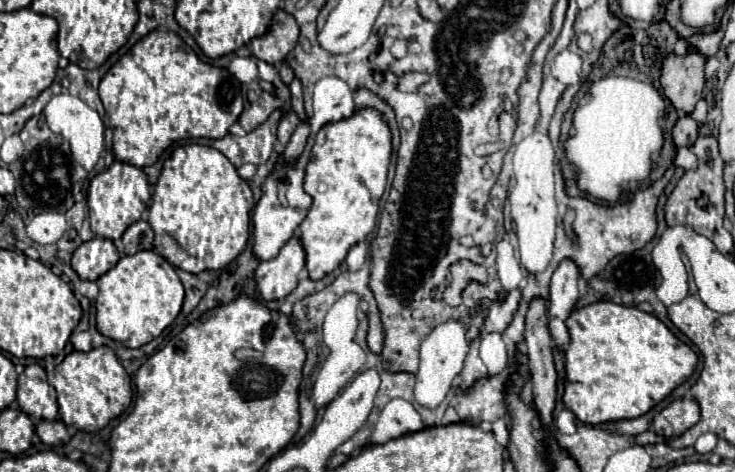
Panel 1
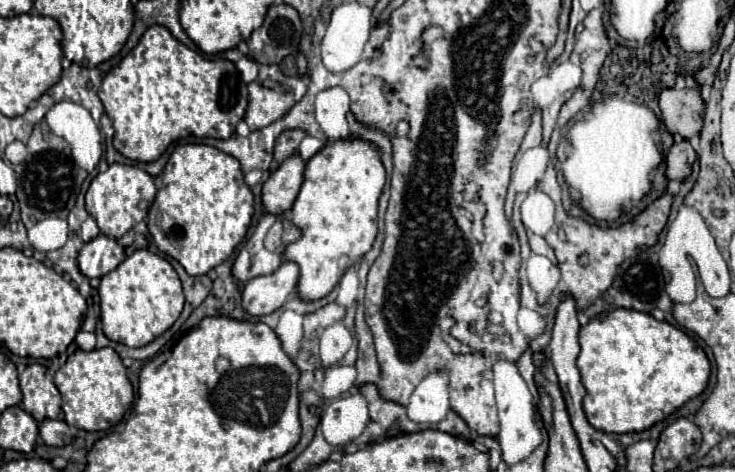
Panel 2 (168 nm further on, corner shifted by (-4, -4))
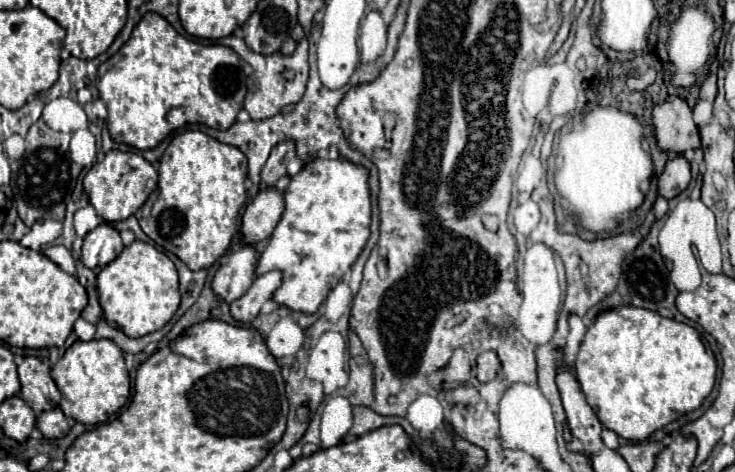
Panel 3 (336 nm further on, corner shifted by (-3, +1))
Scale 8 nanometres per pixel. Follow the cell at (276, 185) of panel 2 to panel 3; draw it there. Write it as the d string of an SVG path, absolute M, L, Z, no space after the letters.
M264 189L260 191L246 207L242 215L240 243L244 245L258 245L260 241L268 239L274 227L280 221L284 211L284 195L278 189Z

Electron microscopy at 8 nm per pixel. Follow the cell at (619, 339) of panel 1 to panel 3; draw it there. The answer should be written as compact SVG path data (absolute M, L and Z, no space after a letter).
M624 305L600 313L588 327L576 359L576 377L588 405L596 411L602 425L616 431L622 439L646 441L678 415L692 413L702 405L716 381L716 357L702 343L694 327L662 317L656 311Z

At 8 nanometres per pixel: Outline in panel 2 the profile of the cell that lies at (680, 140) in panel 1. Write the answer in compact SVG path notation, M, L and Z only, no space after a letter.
M677 136L675 144L667 152L667 178L669 180L683 180L691 174L691 166L695 162L695 150L689 140Z

